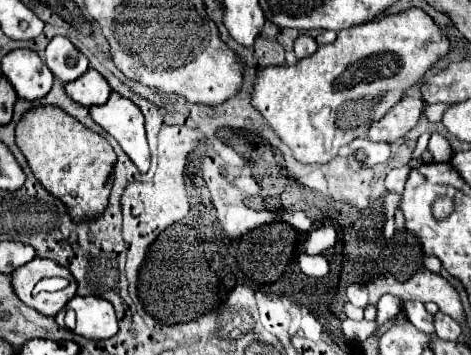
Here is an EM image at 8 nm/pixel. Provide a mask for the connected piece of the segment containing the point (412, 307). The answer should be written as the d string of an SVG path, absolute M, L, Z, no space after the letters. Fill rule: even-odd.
M403 302L401 304L401 310L405 314L405 318L419 330L423 332L435 332L433 328L433 316L429 316L429 312L425 310L425 304L423 302Z

